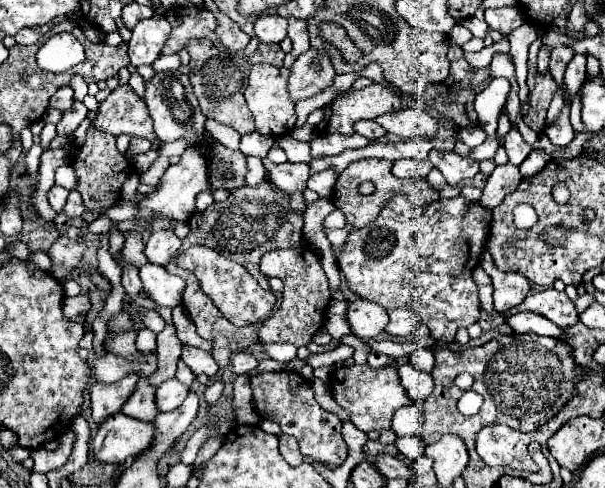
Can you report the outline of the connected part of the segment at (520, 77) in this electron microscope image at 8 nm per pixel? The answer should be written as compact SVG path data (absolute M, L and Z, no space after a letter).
M523 24L521 28L517 28L513 34L507 36L509 38L509 44L511 44L511 50L509 50L509 56L515 64L515 74L517 82L519 84L519 99L521 101L521 115L525 115L528 112L528 94L529 88L527 86L527 50L529 50L529 44L537 38L537 28L533 24Z

